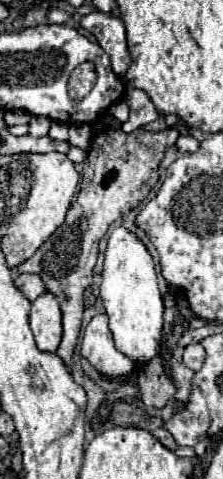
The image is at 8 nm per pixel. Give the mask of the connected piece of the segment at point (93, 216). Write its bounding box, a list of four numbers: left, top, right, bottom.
[17,128,179,368]

